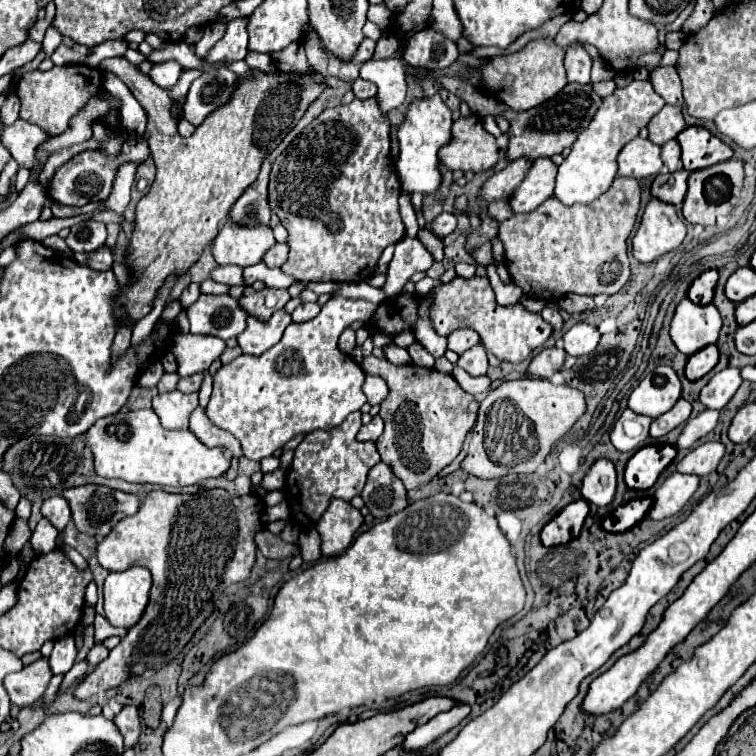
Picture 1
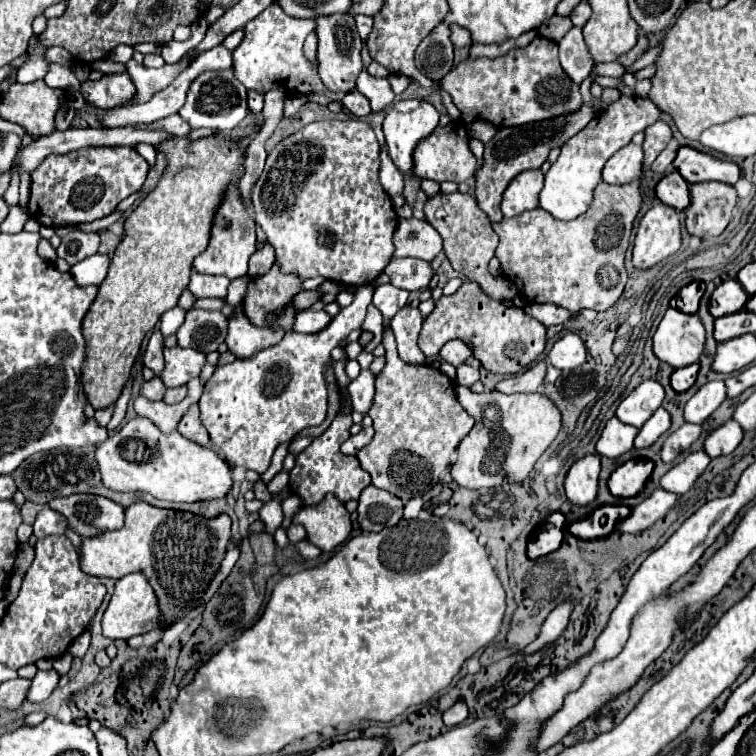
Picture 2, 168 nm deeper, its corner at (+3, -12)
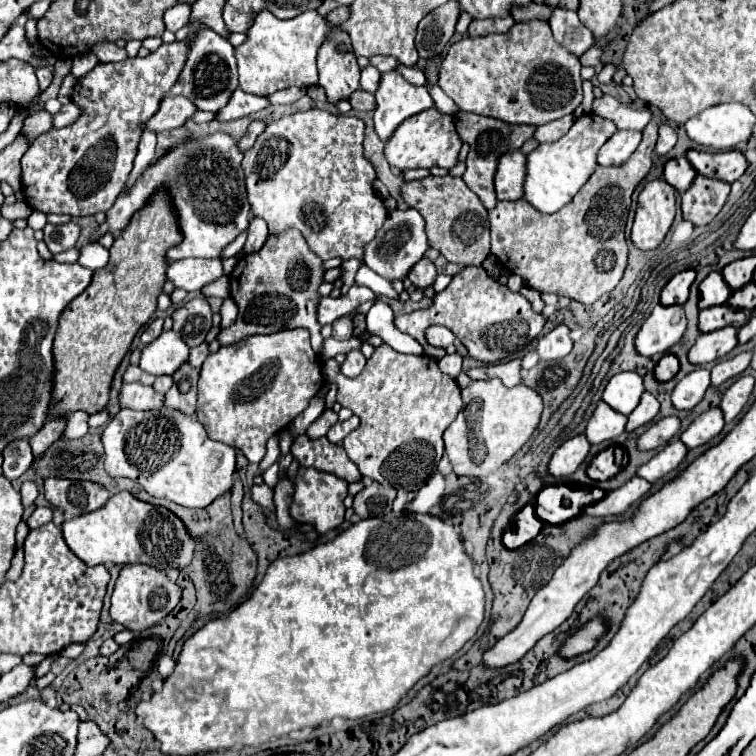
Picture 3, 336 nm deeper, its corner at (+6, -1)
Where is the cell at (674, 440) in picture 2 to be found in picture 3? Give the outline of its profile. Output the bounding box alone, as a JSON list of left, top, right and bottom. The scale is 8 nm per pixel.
[638,417,680,451]

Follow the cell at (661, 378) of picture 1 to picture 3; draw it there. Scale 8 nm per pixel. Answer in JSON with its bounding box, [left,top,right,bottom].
[602,371,644,415]

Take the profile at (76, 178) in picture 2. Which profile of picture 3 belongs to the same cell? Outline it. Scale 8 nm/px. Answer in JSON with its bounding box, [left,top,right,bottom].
[22,41,186,217]

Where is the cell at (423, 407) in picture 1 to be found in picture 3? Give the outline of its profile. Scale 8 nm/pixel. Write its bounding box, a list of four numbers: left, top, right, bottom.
[322,343,462,491]

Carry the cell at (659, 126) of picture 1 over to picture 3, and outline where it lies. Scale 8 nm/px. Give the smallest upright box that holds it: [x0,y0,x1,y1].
[488,121,658,305]

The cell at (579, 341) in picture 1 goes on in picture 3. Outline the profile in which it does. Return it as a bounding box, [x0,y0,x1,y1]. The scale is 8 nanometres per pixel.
[536,325,572,361]

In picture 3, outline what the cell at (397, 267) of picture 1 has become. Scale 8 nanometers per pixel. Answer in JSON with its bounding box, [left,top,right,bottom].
[408,257,436,301]

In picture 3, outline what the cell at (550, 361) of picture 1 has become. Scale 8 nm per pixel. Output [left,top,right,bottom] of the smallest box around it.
[466,359,522,387]

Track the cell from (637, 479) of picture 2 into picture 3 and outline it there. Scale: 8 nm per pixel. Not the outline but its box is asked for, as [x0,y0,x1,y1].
[586,445,626,481]

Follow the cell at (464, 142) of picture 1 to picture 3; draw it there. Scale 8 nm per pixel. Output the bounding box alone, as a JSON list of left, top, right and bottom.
[384,107,462,169]

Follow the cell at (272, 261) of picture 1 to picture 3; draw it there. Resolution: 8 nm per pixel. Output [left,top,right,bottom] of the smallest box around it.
[244,217,268,253]

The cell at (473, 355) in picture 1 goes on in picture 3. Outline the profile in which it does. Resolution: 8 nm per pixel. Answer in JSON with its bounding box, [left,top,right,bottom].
[438,353,462,377]

